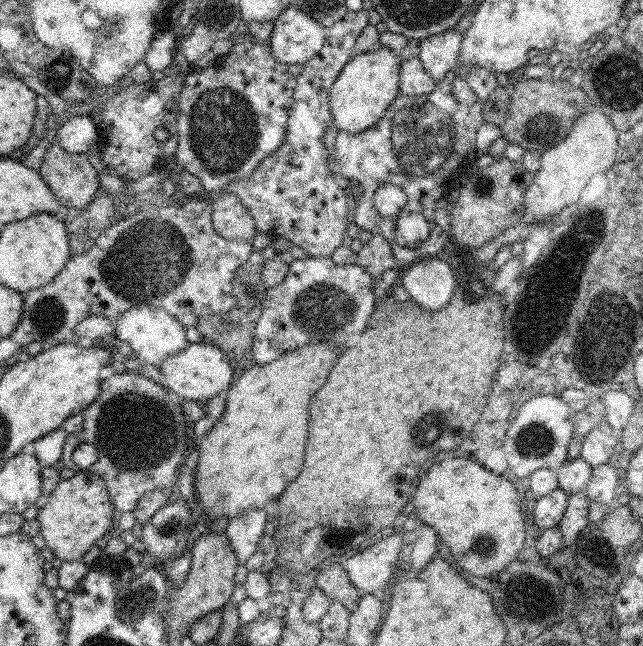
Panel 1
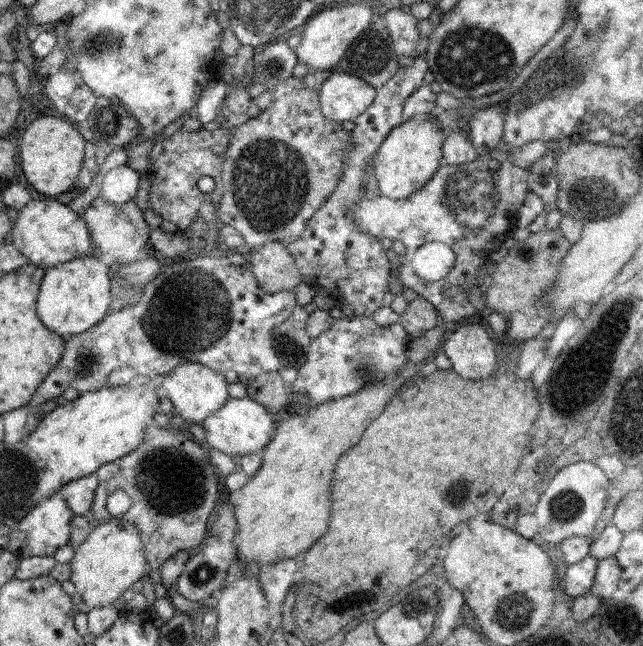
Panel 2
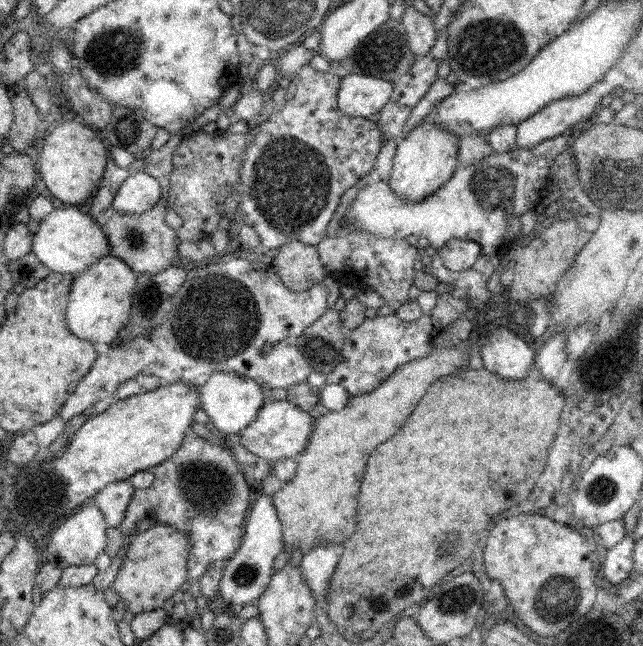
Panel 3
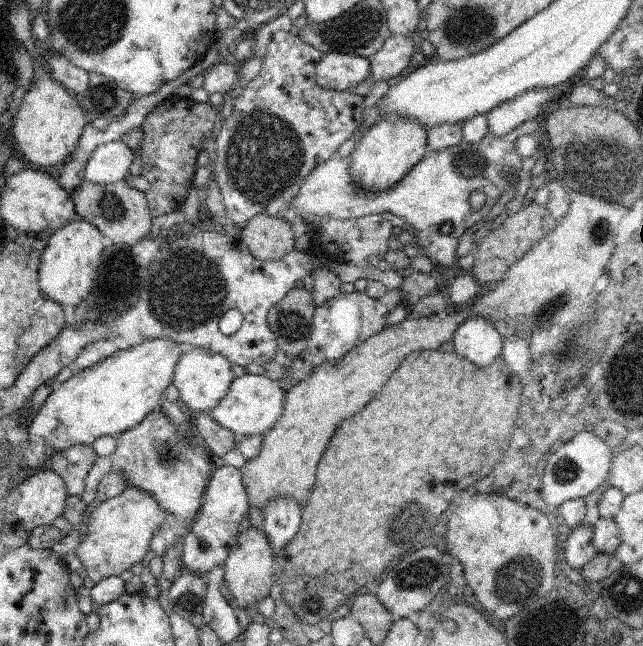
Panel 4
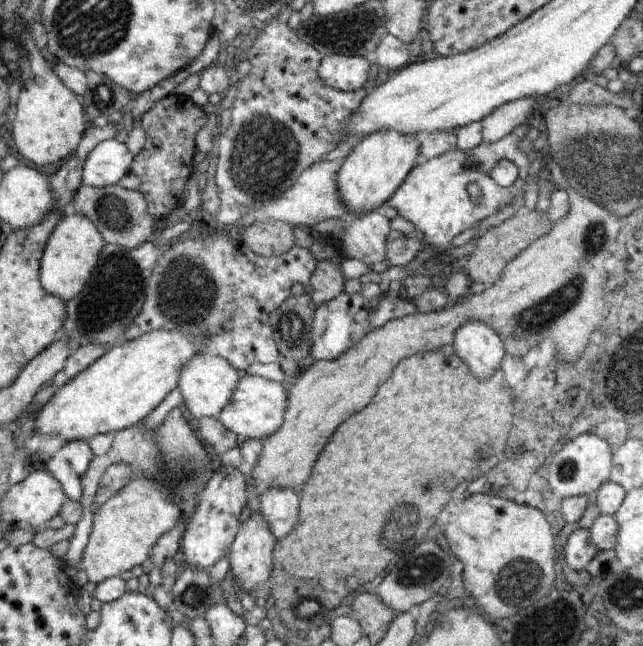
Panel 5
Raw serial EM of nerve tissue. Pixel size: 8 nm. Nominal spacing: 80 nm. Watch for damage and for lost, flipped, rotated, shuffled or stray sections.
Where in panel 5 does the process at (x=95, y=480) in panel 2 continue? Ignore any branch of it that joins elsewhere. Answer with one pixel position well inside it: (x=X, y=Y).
(x=67, y=466)

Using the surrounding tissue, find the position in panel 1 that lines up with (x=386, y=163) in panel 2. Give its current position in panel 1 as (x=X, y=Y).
(x=337, y=104)

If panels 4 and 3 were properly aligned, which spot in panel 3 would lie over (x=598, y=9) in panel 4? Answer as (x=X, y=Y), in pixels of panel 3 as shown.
(x=618, y=25)

